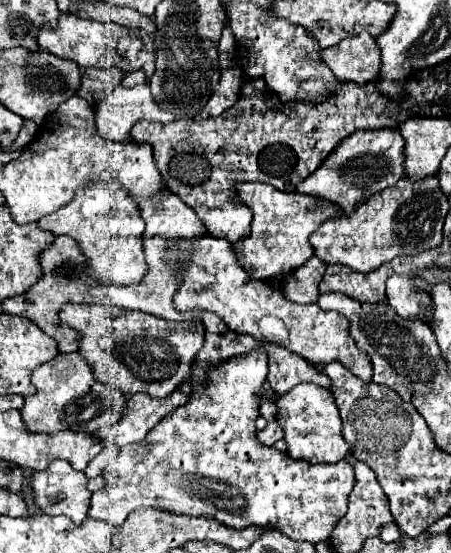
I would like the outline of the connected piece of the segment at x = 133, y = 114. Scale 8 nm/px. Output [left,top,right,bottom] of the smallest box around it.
[96,83,178,143]

